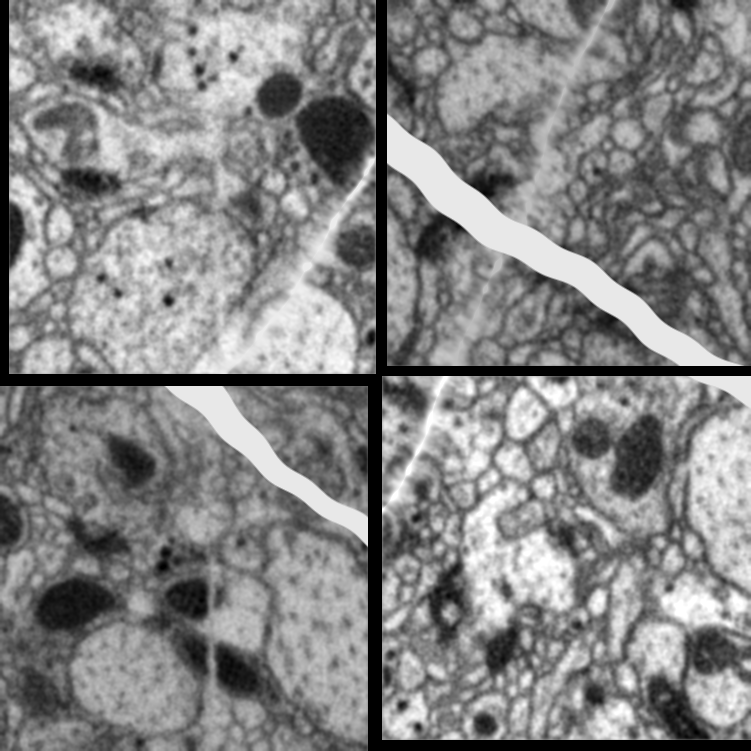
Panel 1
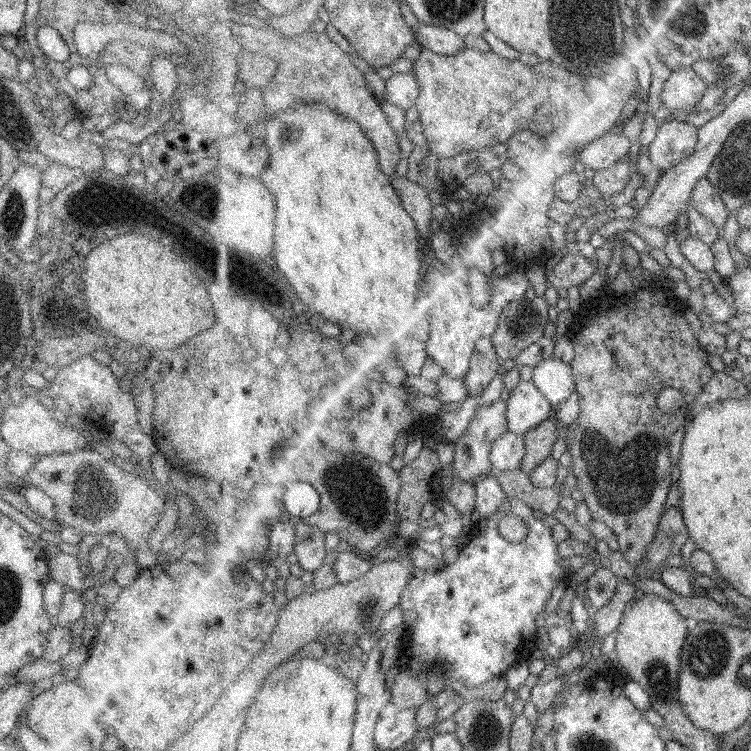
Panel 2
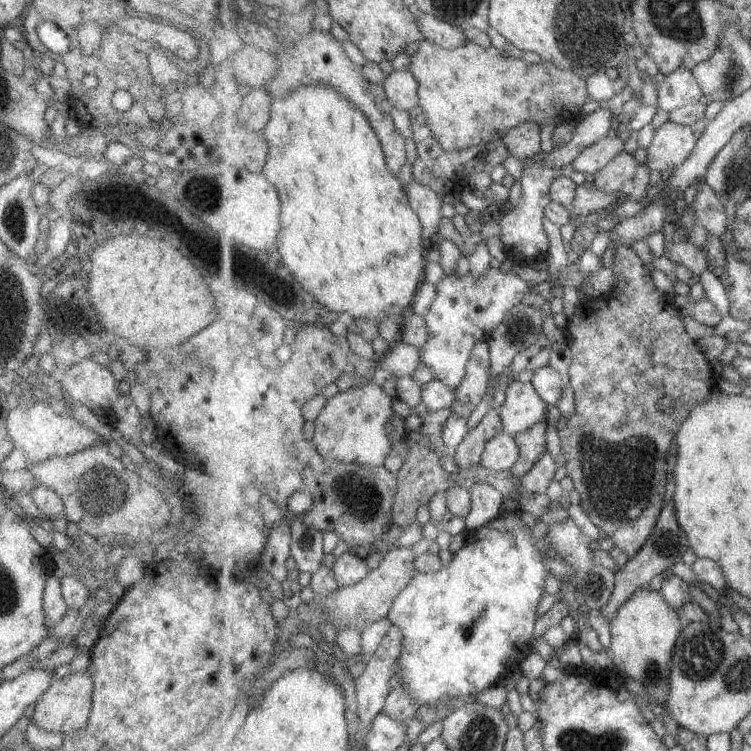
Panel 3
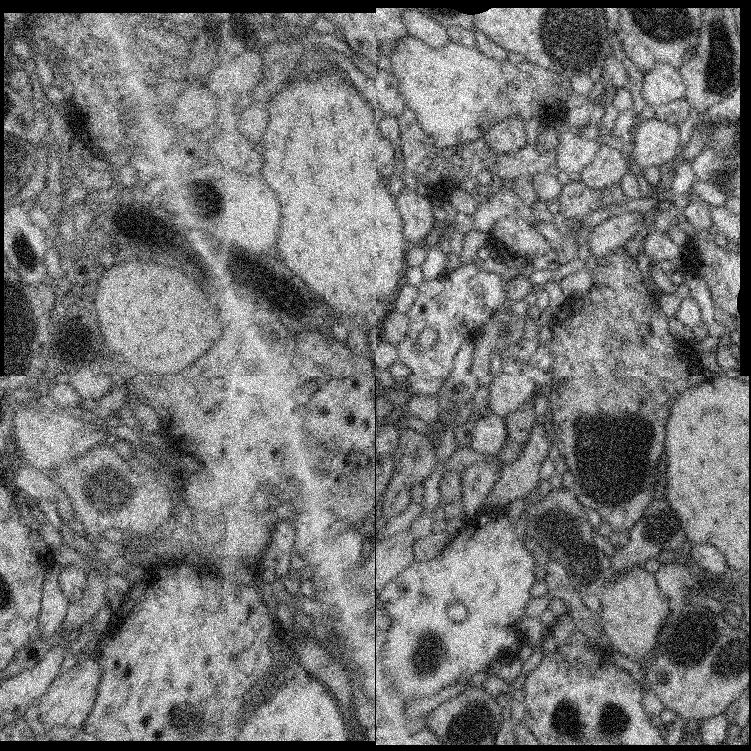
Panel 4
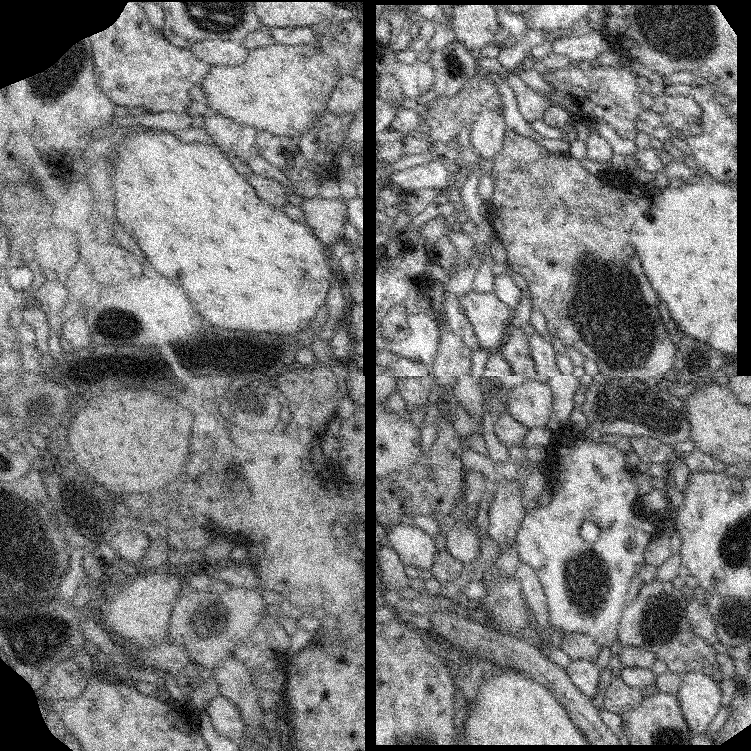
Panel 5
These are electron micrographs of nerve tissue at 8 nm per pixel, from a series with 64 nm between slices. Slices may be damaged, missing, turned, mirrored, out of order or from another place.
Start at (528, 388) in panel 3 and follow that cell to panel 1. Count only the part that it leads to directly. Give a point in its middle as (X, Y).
(526, 414)

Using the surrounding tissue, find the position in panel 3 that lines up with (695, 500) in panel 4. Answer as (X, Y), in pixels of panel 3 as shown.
(701, 515)

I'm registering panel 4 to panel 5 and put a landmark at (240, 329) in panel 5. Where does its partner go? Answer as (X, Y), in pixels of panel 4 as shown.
(301, 273)

